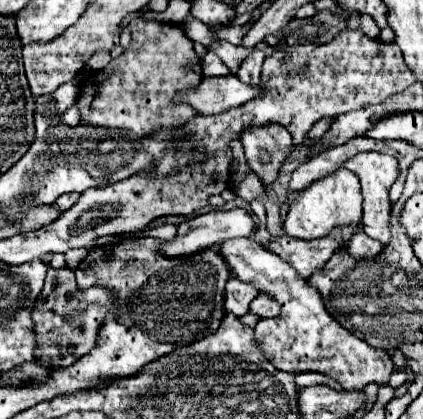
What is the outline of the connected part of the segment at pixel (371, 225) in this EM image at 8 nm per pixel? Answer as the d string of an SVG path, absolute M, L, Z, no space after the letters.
M359 153L355 157L351 157L349 161L345 161L343 165L345 169L353 171L359 181L361 181L361 189L363 189L363 231L373 237L379 239L381 243L389 243L391 235L389 235L389 213L391 213L391 201L389 201L389 187L395 183L397 175L399 175L399 165L391 155L381 155L381 153Z

